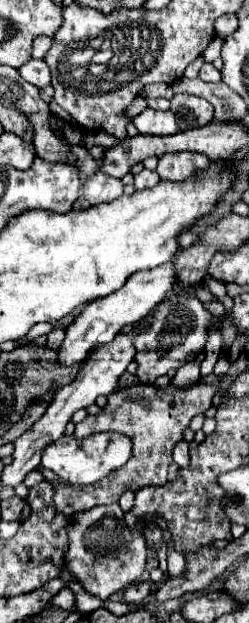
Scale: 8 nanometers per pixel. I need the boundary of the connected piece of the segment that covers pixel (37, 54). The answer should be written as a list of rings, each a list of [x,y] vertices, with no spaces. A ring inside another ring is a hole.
[[[36,37],[34,43],[32,43],[32,57],[42,59],[44,53],[50,49],[50,43],[52,43],[50,37]]]

